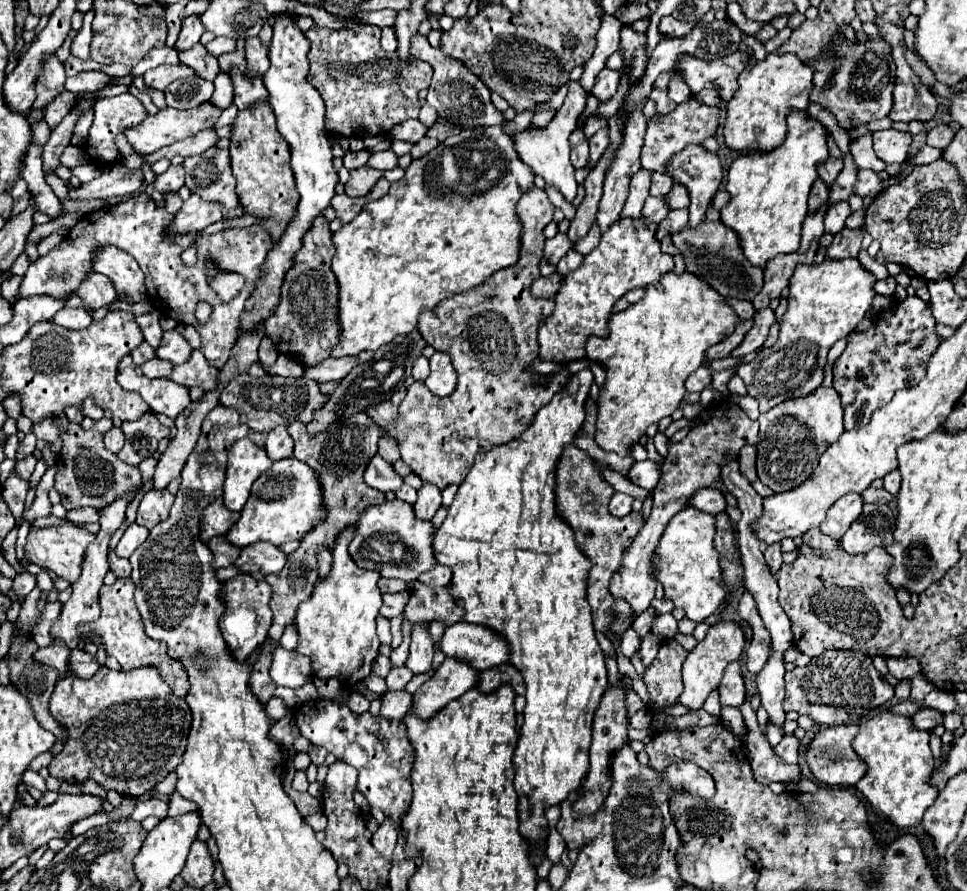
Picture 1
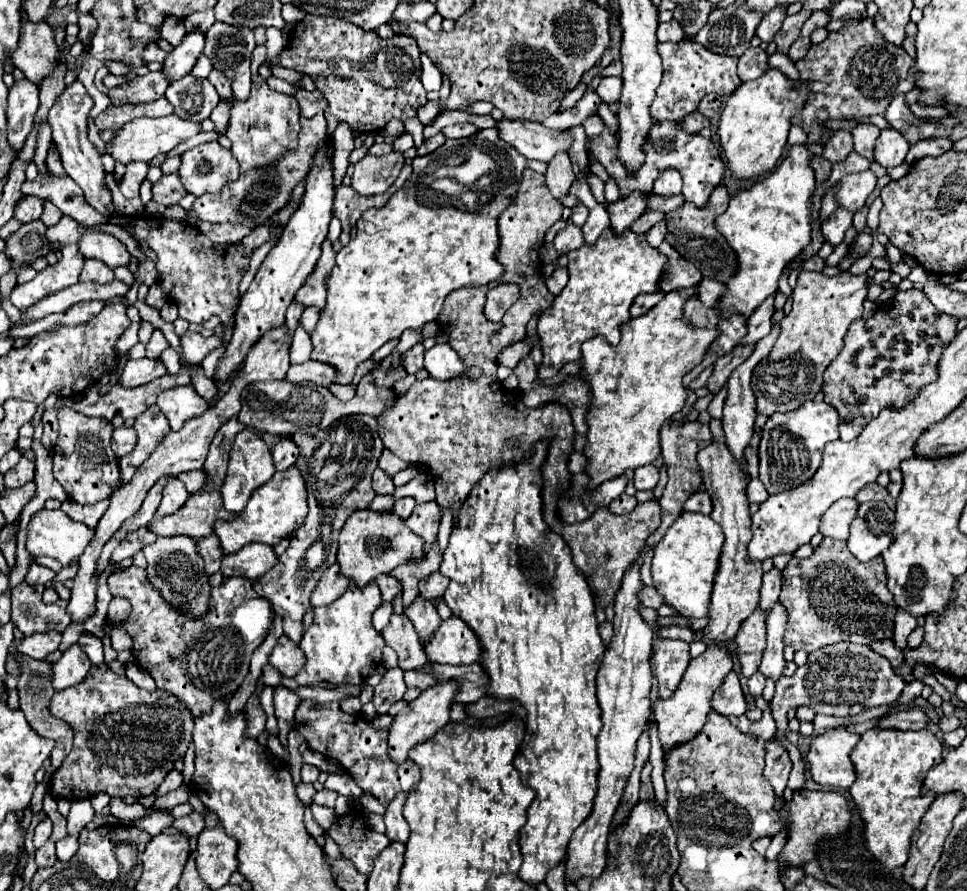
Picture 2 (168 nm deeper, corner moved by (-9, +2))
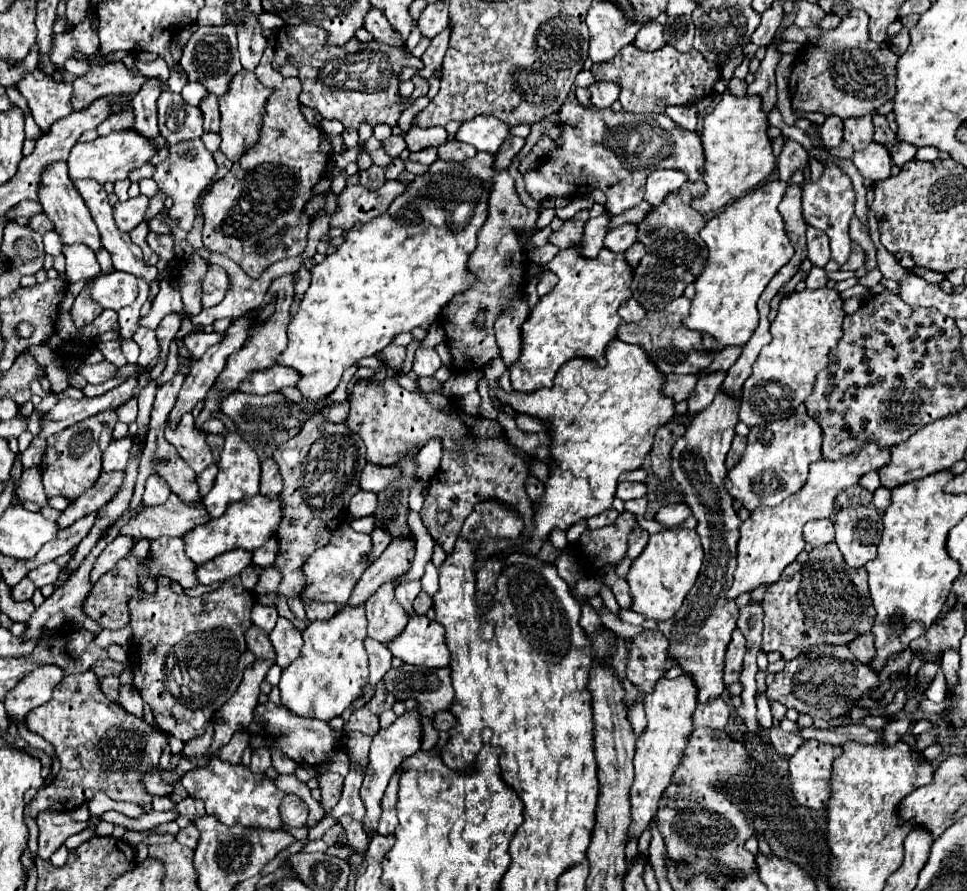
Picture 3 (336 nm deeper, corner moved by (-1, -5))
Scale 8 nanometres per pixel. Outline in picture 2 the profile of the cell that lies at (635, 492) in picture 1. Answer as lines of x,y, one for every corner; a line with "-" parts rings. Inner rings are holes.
572,452
568,461
568,468
570,472
572,474
583,473
584,466
586,466
586,458
582,456
582,452

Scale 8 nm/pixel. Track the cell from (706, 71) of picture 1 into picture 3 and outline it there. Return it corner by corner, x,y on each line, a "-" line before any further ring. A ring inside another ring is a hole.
626,45
612,61
592,67
596,81
612,81
622,87
620,103
630,113
654,113
662,115
670,105
690,105
714,93
714,85
722,77
720,65
708,63
700,51
692,49
680,53
670,45
658,51
642,51
634,45

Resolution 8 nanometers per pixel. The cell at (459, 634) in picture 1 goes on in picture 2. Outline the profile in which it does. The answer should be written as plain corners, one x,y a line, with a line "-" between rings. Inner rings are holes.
456,616
442,620
436,632
422,642
430,662
472,664
480,660
480,644
474,632

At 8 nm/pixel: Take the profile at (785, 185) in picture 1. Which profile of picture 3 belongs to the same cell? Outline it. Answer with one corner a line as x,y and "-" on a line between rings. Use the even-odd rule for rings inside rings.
797,171
788,183
780,179
766,181
758,189
728,205
700,231
700,237
708,245
710,257
706,269
694,283
696,297
690,307
690,317
684,319
688,329
704,333
704,341
698,345
700,351
744,345
754,333
754,327
758,327
756,301
770,279
794,255
794,245
788,237
786,223
778,213
778,205
786,195
786,187
800,185
802,181
804,174
801,171

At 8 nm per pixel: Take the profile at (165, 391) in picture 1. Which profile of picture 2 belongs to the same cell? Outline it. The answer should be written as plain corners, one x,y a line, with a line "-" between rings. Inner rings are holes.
176,386
158,396
158,406
170,422
172,430
182,428
182,424
190,418
202,416
208,410
208,404
198,392
188,386

